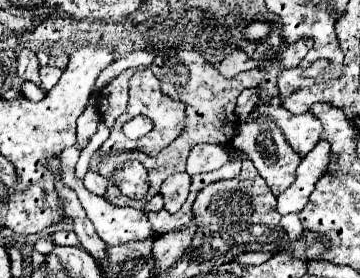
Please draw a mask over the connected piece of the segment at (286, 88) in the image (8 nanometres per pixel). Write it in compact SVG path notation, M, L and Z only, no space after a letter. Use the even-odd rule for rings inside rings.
M293 68L293 70L283 70L279 72L279 90L281 90L281 102L291 94L295 92L297 88L303 88L303 86L311 86L313 82L307 80L307 78L297 78L301 70L299 68Z

